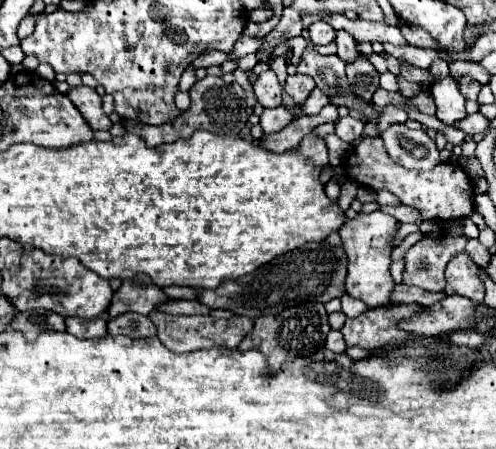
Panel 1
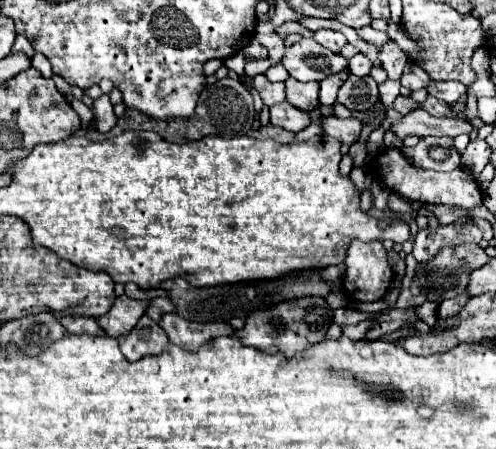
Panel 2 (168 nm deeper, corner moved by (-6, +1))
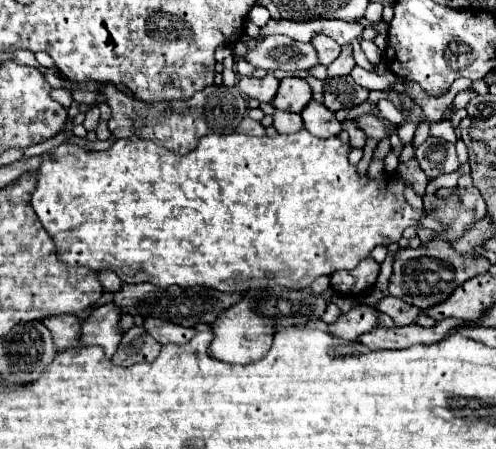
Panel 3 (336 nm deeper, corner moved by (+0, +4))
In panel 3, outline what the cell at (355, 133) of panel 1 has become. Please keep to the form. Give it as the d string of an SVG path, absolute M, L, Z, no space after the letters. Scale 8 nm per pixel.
M311 101L303 111L301 111L305 129L309 129L315 137L333 137L341 133L341 123L335 119L335 115L323 107L317 101Z

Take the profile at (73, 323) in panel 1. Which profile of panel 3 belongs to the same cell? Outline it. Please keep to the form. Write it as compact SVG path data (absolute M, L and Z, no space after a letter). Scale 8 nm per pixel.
M53 315L53 317L45 317L43 321L51 335L53 341L57 343L57 352L79 345L81 341L81 319L77 315Z

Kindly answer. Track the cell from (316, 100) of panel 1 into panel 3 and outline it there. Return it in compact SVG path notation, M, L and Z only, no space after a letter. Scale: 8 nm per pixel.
M345 45L341 49L341 55L331 65L327 65L327 79L349 75L353 65L355 65L355 61L353 61L353 55L351 55L351 45Z

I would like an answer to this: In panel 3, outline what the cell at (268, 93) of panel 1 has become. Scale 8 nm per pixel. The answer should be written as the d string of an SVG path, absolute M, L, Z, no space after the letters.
M267 73L263 79L241 77L241 81L239 81L241 93L257 99L261 103L271 103L273 97L277 95L277 87L279 87L279 79L273 73Z

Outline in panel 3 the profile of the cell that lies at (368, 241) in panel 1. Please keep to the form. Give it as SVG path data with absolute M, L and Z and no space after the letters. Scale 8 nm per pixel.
M365 257L349 273L345 273L345 271L333 273L331 287L341 295L359 295L367 289L373 289L379 269L381 269L381 265L373 257Z

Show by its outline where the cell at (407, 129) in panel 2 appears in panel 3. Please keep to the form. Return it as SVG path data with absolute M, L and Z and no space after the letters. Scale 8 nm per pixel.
M361 115L357 119L357 125L363 129L369 139L375 139L375 141L381 141L391 135L391 129L387 127L387 123L377 115Z

